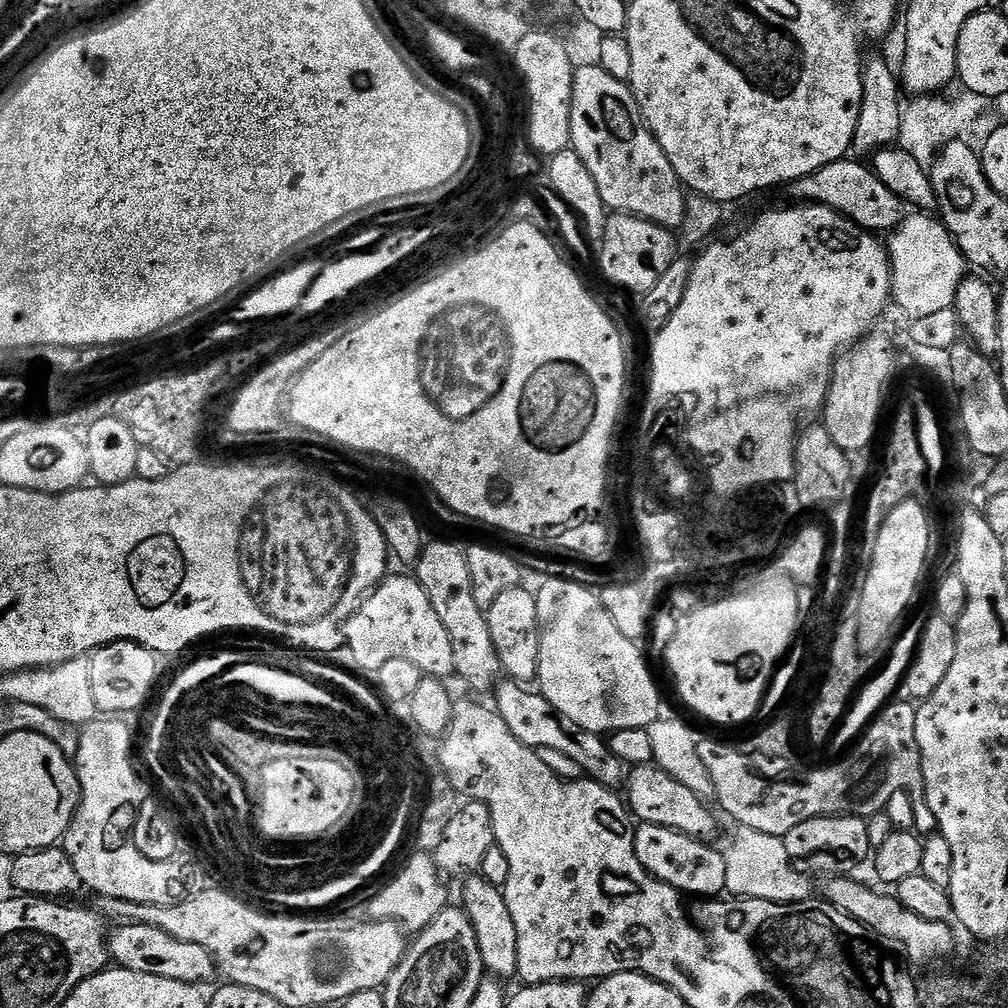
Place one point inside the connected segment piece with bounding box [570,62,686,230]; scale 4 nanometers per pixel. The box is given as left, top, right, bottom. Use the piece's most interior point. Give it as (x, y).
(609, 133)

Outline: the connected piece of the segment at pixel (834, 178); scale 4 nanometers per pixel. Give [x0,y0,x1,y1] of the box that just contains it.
[786,159,906,234]

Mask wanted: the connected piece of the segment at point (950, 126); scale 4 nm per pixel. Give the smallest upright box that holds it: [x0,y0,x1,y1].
[898,88,984,167]

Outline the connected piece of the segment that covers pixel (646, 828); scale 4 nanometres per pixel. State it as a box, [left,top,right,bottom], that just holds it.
[634,823,726,898]

